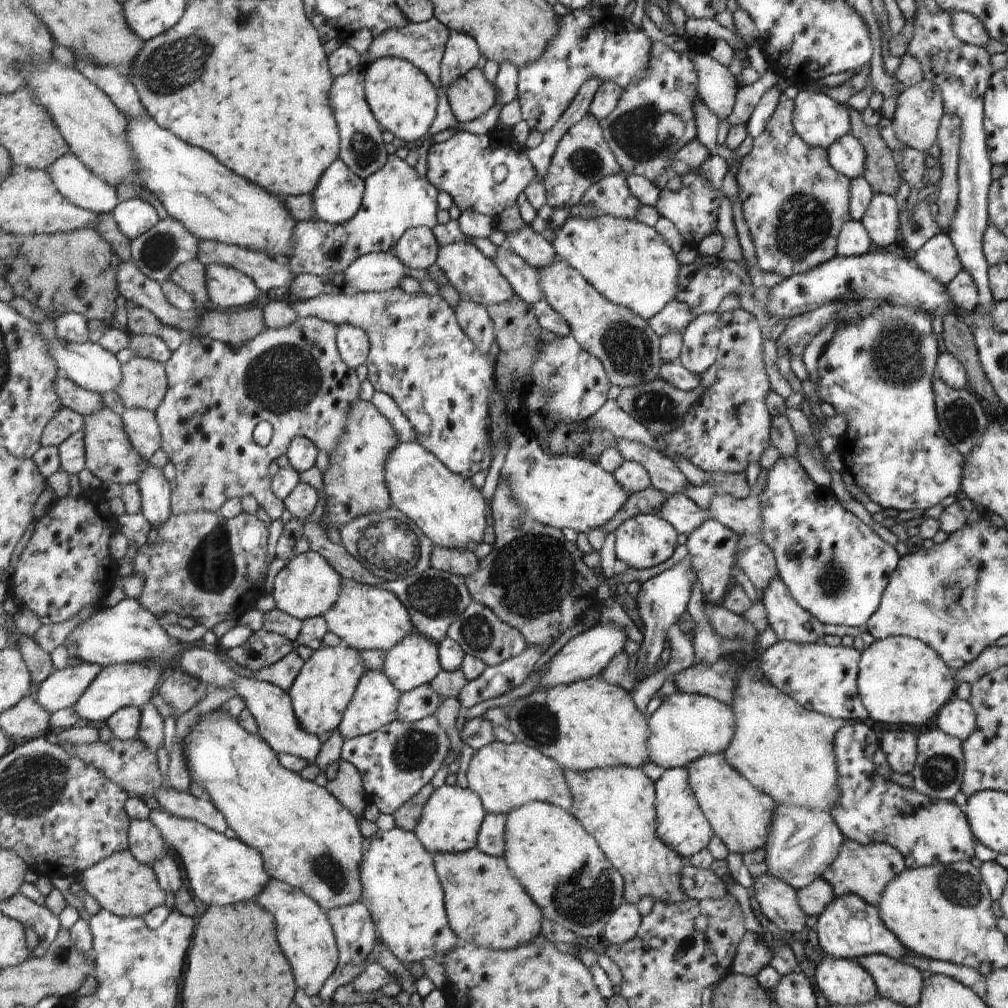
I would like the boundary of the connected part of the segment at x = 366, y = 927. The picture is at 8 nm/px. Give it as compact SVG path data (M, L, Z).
M352 903L346 907L338 907L337 909L327 910L329 912L329 919L334 927L334 932L337 935L338 948L341 949L341 962L338 963L338 968L333 975L326 980L325 986L321 988L319 993L320 998L325 1002L332 1002L332 994L339 986L347 985L354 982L355 978L362 974L367 964L366 958L374 945L377 943L377 930L375 922L371 918L370 911L366 904Z

